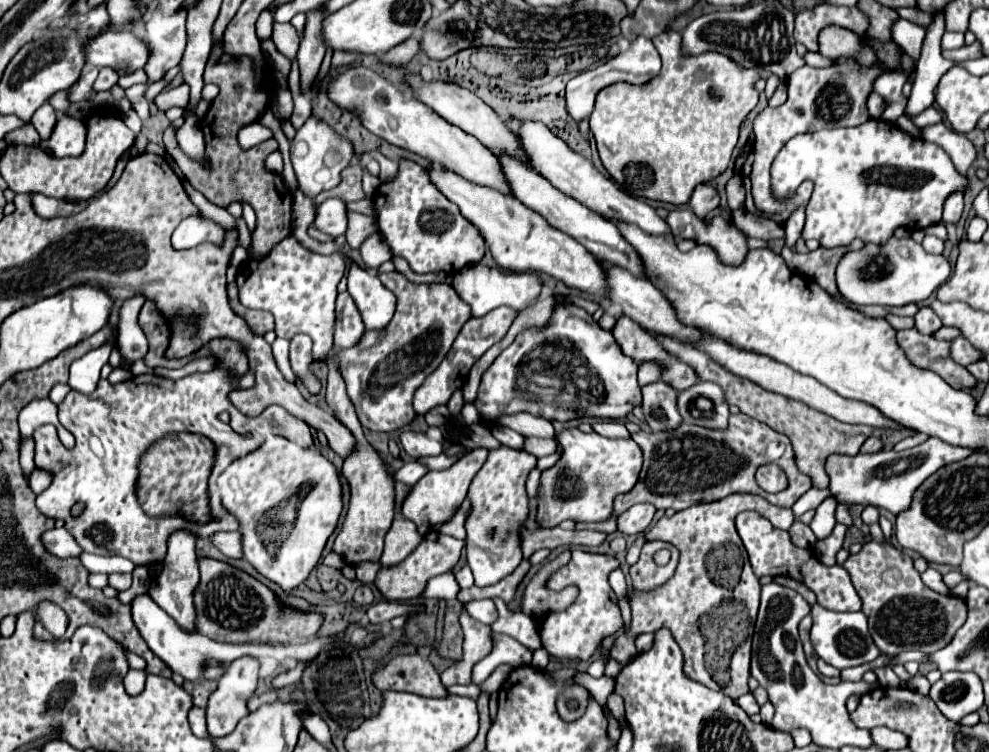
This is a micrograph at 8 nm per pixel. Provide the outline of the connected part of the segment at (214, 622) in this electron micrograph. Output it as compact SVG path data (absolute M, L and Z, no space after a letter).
M202 557L200 565L200 583L194 591L196 607L196 631L220 643L272 643L286 645L298 639L308 639L320 629L324 615L304 613L294 607L284 605L276 593L248 575L246 571L232 567L224 561Z

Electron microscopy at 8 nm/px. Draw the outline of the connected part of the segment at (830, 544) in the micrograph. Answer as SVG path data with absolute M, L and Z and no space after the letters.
M838 523L838 525L834 527L832 535L830 535L828 539L824 539L824 541L818 543L816 555L818 555L818 559L820 559L822 563L826 563L826 565L834 565L834 563L836 563L836 553L838 553L840 547L842 547L846 529L848 529L846 525L840 525L840 523Z

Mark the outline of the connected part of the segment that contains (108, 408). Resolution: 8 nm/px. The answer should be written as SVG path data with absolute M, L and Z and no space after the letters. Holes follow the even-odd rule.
M220 369L208 373L194 373L178 381L168 381L154 373L138 375L116 385L102 379L96 391L90 395L70 391L66 399L58 405L58 421L76 437L76 445L72 449L66 449L58 439L54 425L42 425L34 431L36 467L54 473L52 485L46 491L42 491L36 499L38 509L52 519L62 519L64 527L72 533L76 543L86 553L106 555L108 551L112 555L126 557L136 565L162 561L166 553L166 537L174 529L186 529L184 525L188 519L184 517L182 509L176 509L174 513L162 513L156 517L150 517L142 509L138 499L138 465L142 461L142 455L146 455L156 441L172 433L188 431L204 435L216 445L214 465L208 479L210 521L188 521L192 523L190 531L206 537L210 537L216 531L236 531L238 521L222 507L220 493L216 487L216 479L226 469L226 465L234 461L234 457L258 449L258 445L262 445L262 441L266 439L270 423L274 423L270 425L274 435L284 435L292 441L302 443L304 447L312 447L312 439L310 427L304 421L290 415L280 405L274 405L272 415L268 411L260 415L260 423L254 435L238 435L230 425L218 419L220 411L234 409L228 401L230 391L232 383L228 379L228 373ZM78 501L82 501L86 509L80 517L72 517L70 509Z

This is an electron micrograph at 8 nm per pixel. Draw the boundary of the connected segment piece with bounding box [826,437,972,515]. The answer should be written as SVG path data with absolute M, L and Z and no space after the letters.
M930 437L928 441L924 441L922 445L914 447L914 449L908 449L908 451L878 451L878 453L858 453L854 457L850 455L830 455L826 459L826 473L830 477L830 493L836 497L838 503L860 503L860 505L876 505L876 507L884 507L888 511L892 511L894 515L900 513L902 509L906 509L906 505L910 505L912 501L912 493L914 489L918 489L918 485L930 477L930 473L938 471L942 465L948 465L948 463L954 463L954 461L960 461L964 457L972 455L970 449L962 449L962 447L956 447L956 445L950 445L938 437Z

